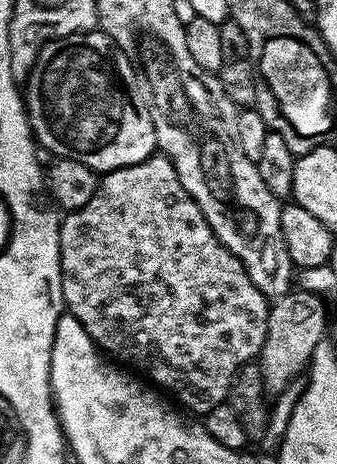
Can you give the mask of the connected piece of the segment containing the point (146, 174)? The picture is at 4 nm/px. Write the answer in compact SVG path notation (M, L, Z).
M155 154L139 164L124 166L105 173L98 181L96 194L88 198L86 205L77 208L74 212L66 212L61 217L58 233L60 234L60 266L62 267L62 302L65 311L78 319L80 326L84 326L84 330L94 339L99 349L111 357L119 356L119 358L114 358L121 361L123 365L131 364L131 366L126 365L131 369L139 368L139 370L134 370L141 373L143 377L151 376L151 378L146 378L153 381L159 389L167 388L179 400L177 403L183 409L191 408L194 412L205 414L216 406L227 403L234 375L245 364L251 363L262 351L268 330L271 301L263 292L256 290L256 286L248 278L242 263L214 236L200 206L191 198L188 190L184 190L170 159L161 154Z

